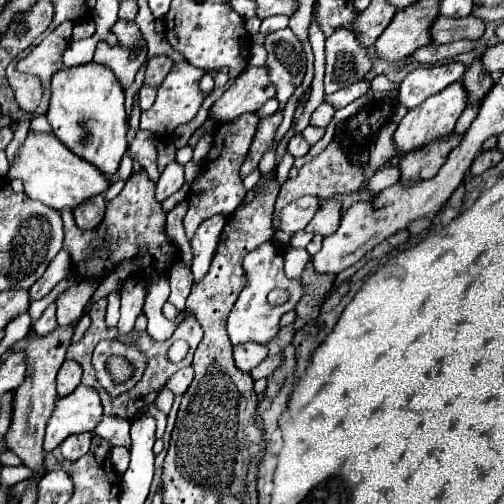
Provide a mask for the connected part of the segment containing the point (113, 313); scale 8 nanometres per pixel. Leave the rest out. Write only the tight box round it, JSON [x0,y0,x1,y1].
[106,292,120,326]

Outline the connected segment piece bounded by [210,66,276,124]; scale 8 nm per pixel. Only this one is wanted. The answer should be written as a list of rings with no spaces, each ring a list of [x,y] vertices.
[[[248,66],[236,82],[214,102],[210,118],[214,122],[228,122],[244,112],[260,110],[270,98],[276,96],[274,84],[270,82],[266,66]]]

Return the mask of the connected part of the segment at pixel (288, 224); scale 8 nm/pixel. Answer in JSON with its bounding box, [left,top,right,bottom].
[278,196,320,234]

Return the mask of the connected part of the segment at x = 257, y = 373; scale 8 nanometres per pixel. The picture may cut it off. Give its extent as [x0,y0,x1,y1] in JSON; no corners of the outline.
[250,354,282,380]

